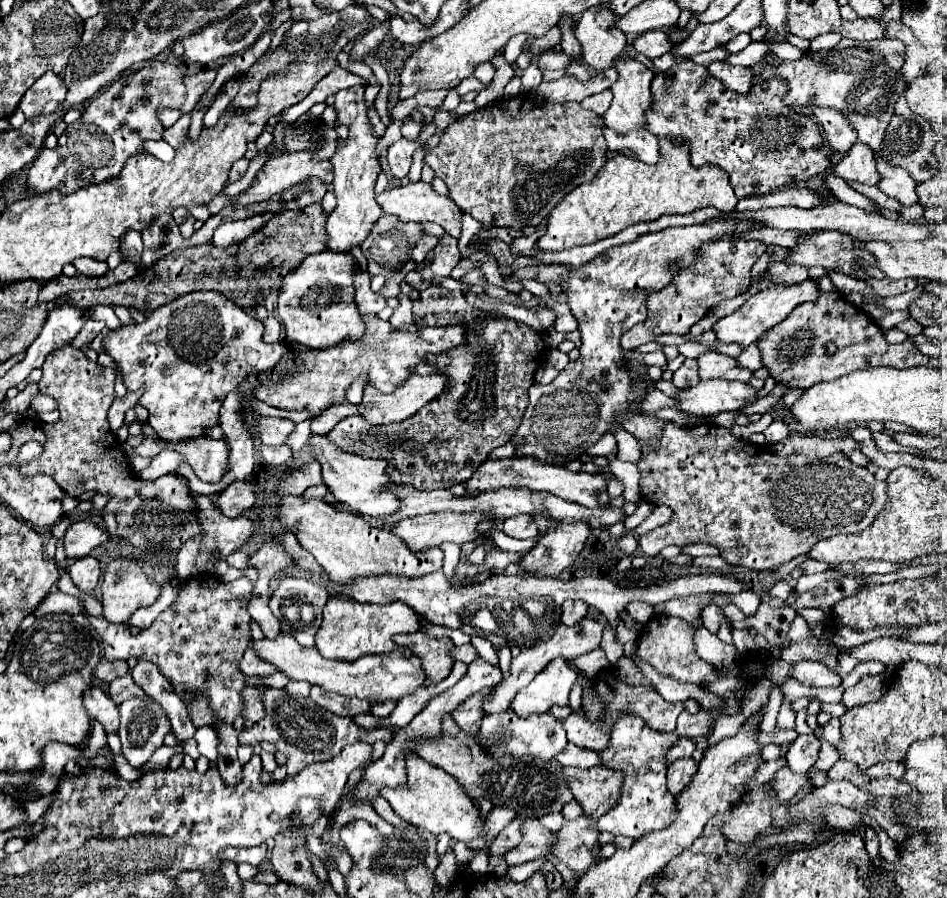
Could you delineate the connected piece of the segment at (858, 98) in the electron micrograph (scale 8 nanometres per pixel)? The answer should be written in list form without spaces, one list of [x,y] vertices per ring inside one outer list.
[[[842,39],[838,47],[832,51],[826,51],[826,55],[812,53],[812,57],[802,57],[798,61],[784,61],[782,65],[774,65],[766,69],[764,73],[754,77],[754,83],[760,83],[762,79],[768,79],[772,75],[778,75],[788,81],[790,93],[786,97],[788,105],[804,105],[816,103],[820,107],[834,107],[842,111],[852,127],[858,131],[858,141],[868,145],[874,151],[876,167],[878,167],[878,187],[888,197],[904,203],[914,205],[918,203],[916,195],[916,181],[900,167],[890,165],[880,155],[880,147],[886,135],[888,121],[892,117],[892,105],[896,101],[896,93],[902,91],[904,79],[902,79],[902,65],[904,65],[904,51],[906,45],[898,39],[878,39],[878,41],[854,41],[854,39]]]

